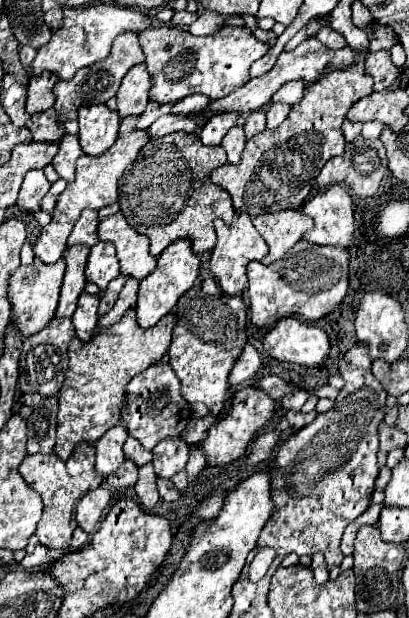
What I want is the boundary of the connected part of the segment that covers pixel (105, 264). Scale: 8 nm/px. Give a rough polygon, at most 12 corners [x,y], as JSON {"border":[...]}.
{"border":[[99,241],[91,247],[85,277],[107,289],[119,275],[115,245]]}

